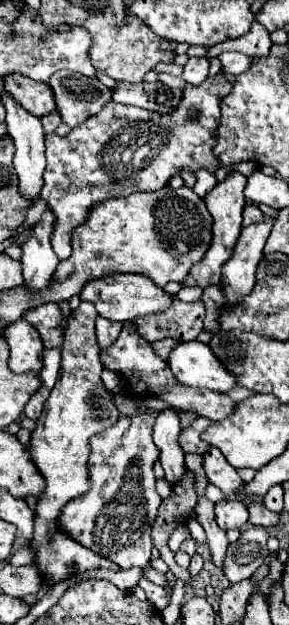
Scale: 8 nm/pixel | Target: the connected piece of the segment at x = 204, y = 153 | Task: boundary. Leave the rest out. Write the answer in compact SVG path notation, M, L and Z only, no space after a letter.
M221 70L205 78L199 86L185 86L179 106L169 114L111 102L111 106L105 106L95 118L83 122L83 126L75 126L67 136L47 134L47 168L41 196L55 214L51 246L57 258L67 260L71 256L71 230L85 224L99 202L125 198L135 192L161 190L183 170L195 174L205 168L215 174L221 168L213 152L221 122L219 104L231 92L231 86Z

